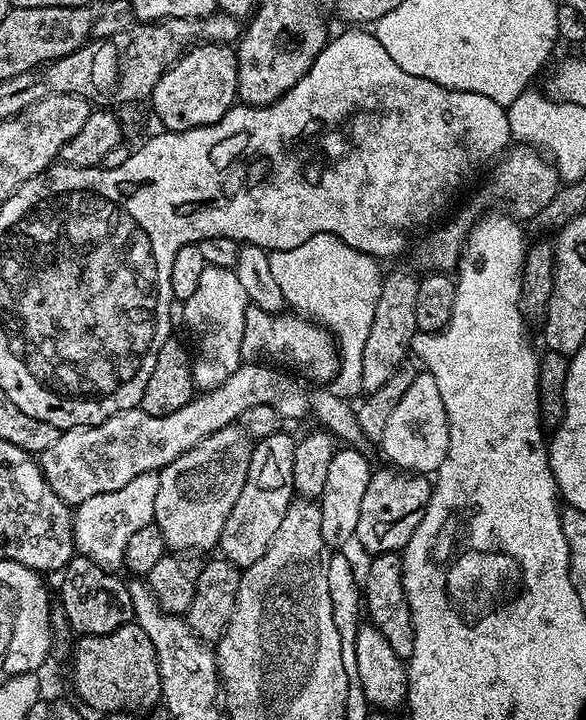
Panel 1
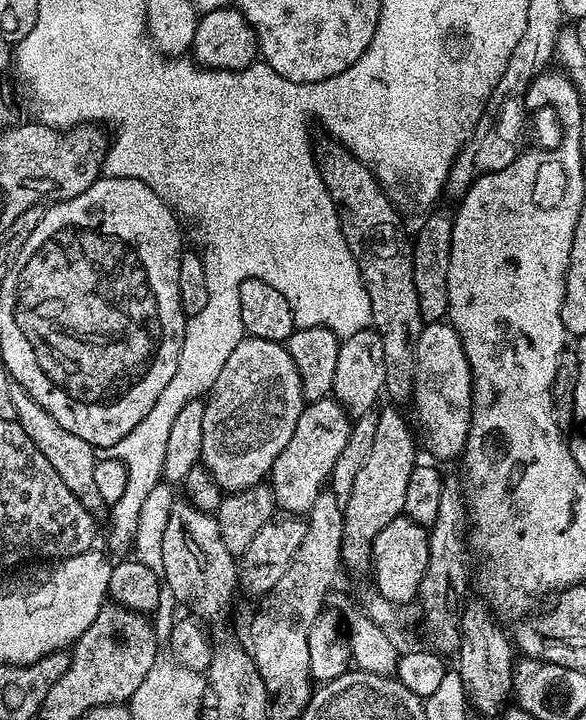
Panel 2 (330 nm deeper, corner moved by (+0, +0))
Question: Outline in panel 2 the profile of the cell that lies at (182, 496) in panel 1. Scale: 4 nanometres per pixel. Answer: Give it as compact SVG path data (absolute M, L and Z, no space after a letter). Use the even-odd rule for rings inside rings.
M245 335L244 340L240 340L231 345L228 349L226 366L222 366L222 374L214 382L212 391L207 393L206 403L204 405L204 421L202 422L202 454L200 455L200 464L218 482L218 486L224 489L225 493L231 494L241 492L250 486L261 483L271 473L274 466L274 458L282 454L282 449L286 447L286 442L290 442L290 434L294 434L294 426L298 426L298 418L302 414L306 403L304 391L302 390L302 378L298 374L298 366L294 366L294 358L290 358L287 347L281 342L270 342L266 338L254 338Z

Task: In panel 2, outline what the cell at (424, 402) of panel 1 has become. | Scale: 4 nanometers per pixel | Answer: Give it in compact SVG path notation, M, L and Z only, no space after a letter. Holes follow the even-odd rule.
M444 320L425 323L422 334L418 334L416 381L410 408L416 411L423 447L428 447L433 461L452 460L455 456L457 459L463 453L472 421L472 371L458 334Z

